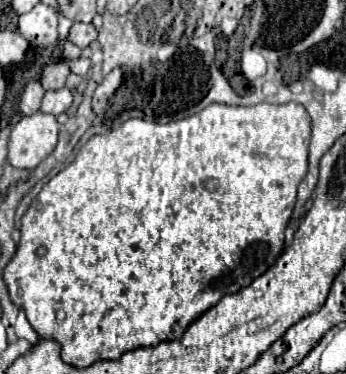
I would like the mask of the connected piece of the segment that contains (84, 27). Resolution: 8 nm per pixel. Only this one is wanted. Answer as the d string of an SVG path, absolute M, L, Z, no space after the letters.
M76 22L68 34L68 40L74 42L78 48L86 48L92 40L96 40L96 30L92 24L82 24L82 22Z

